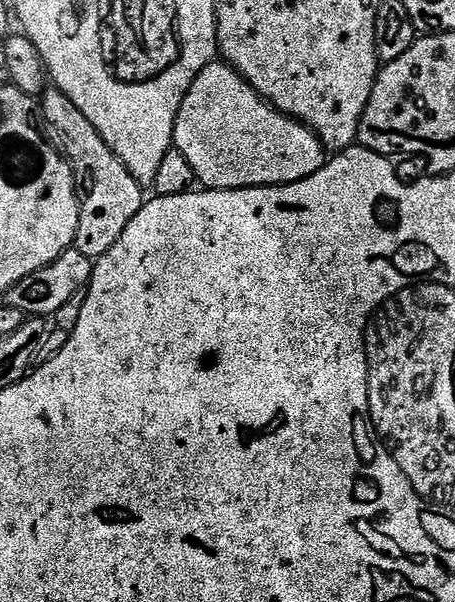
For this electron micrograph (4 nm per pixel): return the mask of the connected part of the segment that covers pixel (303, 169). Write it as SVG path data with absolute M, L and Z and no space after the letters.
M222 60L210 62L181 100L173 146L189 160L196 183L208 190L293 184L313 176L325 161L323 141L314 131L282 114Z

